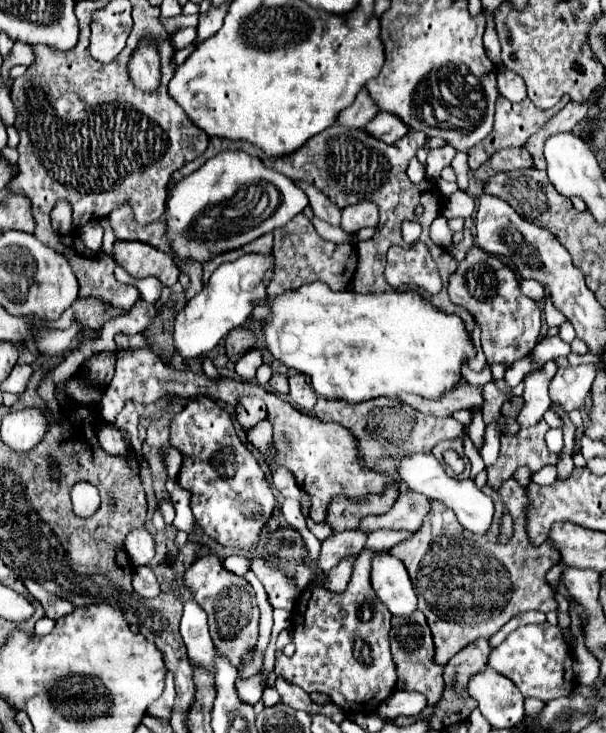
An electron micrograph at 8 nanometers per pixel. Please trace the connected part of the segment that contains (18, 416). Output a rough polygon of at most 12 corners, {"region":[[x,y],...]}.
{"region":[[37,409],[3,417],[3,441],[19,453],[33,449],[47,431]]}

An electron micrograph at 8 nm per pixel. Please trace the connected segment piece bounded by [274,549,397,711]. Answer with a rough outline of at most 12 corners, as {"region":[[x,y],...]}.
{"region":[[365,549],[343,593],[309,585],[274,671],[343,711],[397,683]]}

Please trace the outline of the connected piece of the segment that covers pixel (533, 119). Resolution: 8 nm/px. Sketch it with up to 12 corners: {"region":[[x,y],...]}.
{"region":[[497,99],[495,127],[473,151],[469,167],[493,153],[523,147],[569,99],[542,110],[529,99]]}

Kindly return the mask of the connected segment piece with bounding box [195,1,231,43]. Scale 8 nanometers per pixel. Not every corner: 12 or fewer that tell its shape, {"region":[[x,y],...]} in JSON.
{"region":[[231,1],[199,15],[197,39],[207,39],[221,29]]}

